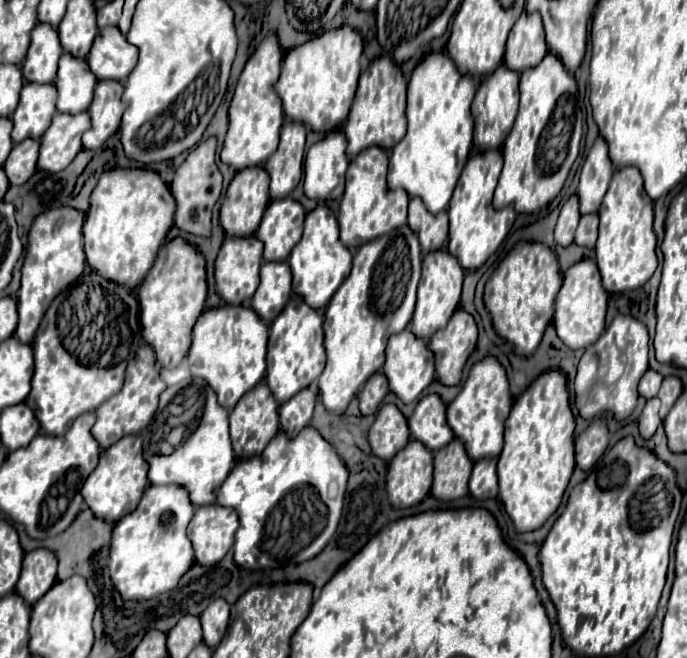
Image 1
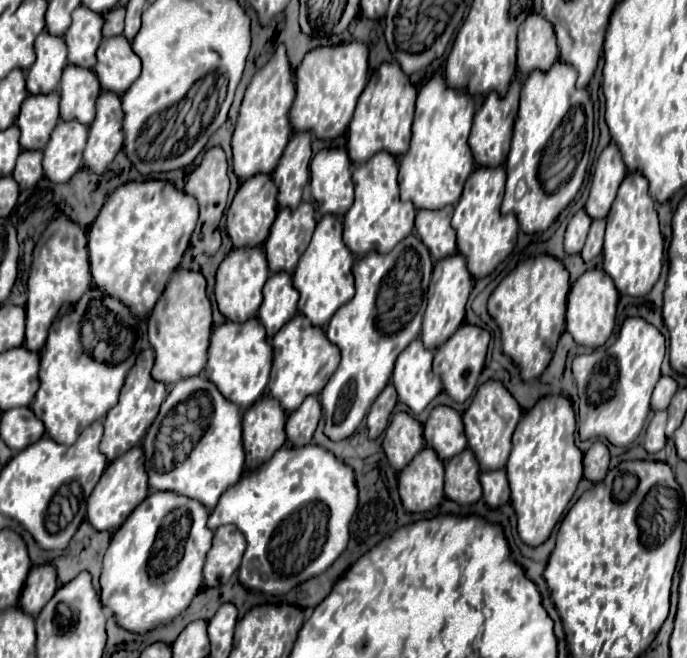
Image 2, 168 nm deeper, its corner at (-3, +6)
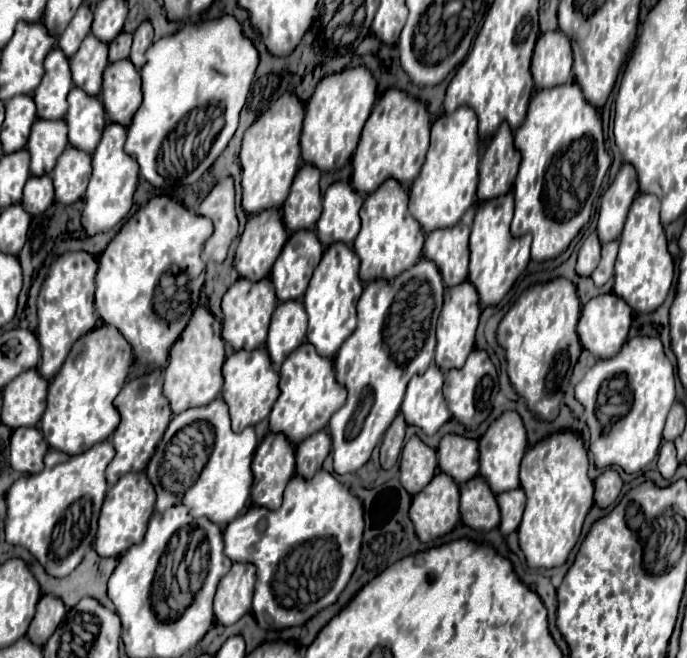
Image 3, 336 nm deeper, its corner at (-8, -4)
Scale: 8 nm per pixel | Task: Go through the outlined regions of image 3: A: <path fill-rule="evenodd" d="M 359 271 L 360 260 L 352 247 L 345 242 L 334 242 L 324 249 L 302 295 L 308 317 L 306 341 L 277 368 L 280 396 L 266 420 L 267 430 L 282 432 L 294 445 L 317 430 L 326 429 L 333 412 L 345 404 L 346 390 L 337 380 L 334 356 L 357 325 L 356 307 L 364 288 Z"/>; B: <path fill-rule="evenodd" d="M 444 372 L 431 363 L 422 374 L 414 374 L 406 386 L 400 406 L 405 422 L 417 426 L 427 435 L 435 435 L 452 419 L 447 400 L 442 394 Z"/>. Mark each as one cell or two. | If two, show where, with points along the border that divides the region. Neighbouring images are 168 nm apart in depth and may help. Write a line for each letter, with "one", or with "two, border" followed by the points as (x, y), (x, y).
A: two, border (306, 341), (320, 355), (333, 359)
B: one

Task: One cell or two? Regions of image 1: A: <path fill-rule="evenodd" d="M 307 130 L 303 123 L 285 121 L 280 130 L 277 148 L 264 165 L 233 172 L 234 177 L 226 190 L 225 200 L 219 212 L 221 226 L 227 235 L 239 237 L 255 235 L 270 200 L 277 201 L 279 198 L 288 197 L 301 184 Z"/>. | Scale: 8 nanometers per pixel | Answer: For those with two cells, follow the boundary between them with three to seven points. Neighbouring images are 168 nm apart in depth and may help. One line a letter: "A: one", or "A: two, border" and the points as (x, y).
A: two, border (262, 165), (261, 167), (268, 176), (270, 199)

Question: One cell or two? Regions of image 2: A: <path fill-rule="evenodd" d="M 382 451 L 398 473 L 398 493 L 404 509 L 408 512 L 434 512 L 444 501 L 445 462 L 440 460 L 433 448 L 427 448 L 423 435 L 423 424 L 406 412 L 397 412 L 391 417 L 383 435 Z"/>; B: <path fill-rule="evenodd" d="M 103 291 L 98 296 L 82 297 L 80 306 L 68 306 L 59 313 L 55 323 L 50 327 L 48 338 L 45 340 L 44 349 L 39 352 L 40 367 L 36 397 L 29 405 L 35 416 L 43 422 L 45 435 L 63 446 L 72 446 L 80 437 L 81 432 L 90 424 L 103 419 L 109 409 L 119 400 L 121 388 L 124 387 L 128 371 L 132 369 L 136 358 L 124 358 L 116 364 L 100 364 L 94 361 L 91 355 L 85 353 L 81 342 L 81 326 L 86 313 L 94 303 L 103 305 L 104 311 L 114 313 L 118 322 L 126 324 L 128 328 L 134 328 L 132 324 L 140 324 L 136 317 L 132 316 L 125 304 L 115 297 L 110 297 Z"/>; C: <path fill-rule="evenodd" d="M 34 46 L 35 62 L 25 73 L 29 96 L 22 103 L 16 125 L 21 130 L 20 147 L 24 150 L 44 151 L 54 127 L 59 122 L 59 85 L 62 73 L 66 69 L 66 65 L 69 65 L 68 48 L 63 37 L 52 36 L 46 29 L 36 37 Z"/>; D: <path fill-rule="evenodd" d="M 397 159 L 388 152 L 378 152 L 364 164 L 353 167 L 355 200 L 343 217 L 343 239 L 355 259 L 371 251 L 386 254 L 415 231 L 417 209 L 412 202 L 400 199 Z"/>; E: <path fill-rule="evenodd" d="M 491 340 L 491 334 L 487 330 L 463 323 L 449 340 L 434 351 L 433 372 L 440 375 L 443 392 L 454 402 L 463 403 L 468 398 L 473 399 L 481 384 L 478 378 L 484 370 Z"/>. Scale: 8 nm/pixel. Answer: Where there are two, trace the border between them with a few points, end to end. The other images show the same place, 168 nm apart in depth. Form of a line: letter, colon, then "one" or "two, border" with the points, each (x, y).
A: two, border (425, 447), (411, 460), (398, 473)
B: one
C: two, border (58, 91), (43, 93), (29, 95)
D: one
E: one

